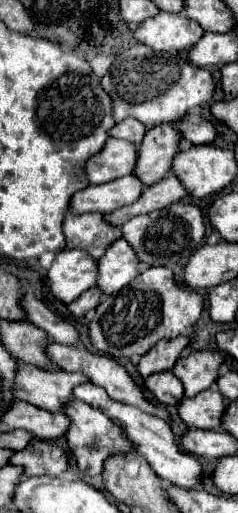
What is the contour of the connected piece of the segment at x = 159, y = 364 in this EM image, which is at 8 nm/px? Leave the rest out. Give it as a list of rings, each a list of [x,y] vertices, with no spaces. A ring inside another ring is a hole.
[[[176,336],[176,340],[160,340],[150,352],[146,352],[138,364],[138,370],[144,378],[154,372],[172,370],[180,352],[190,344],[190,336]]]

